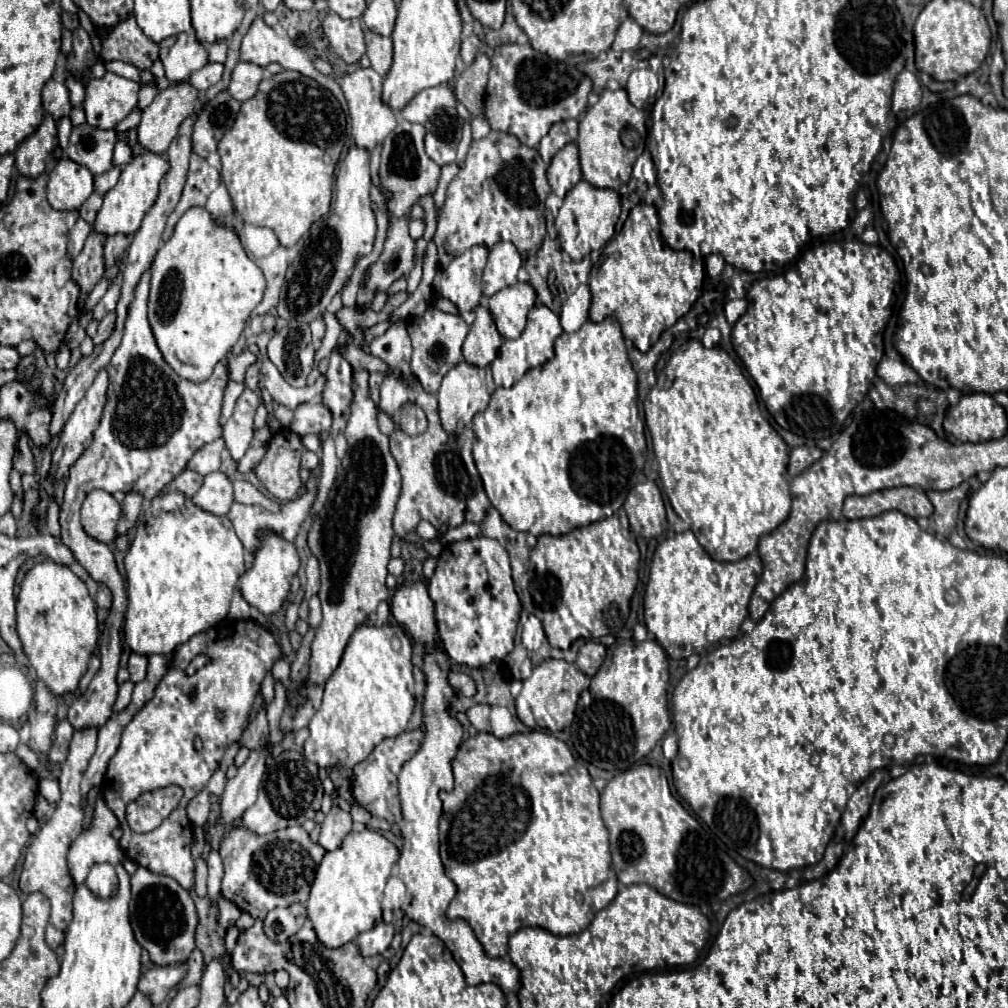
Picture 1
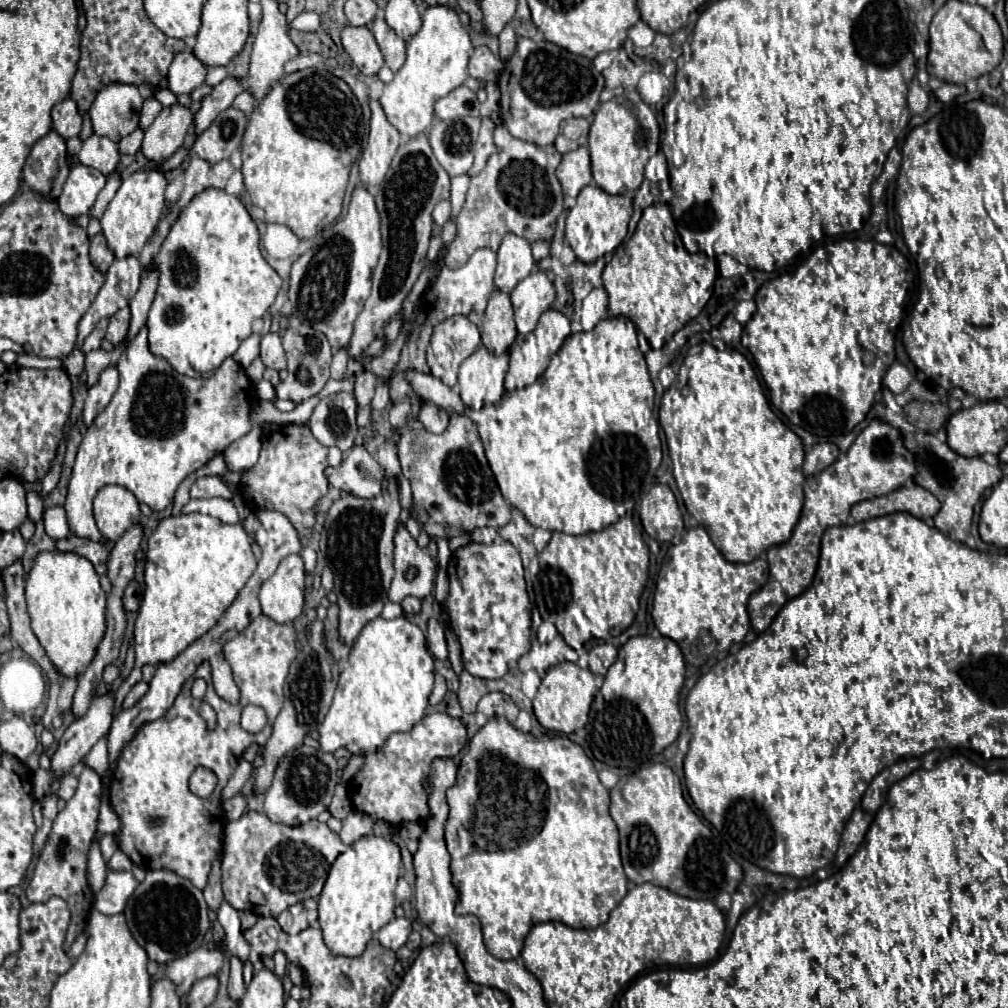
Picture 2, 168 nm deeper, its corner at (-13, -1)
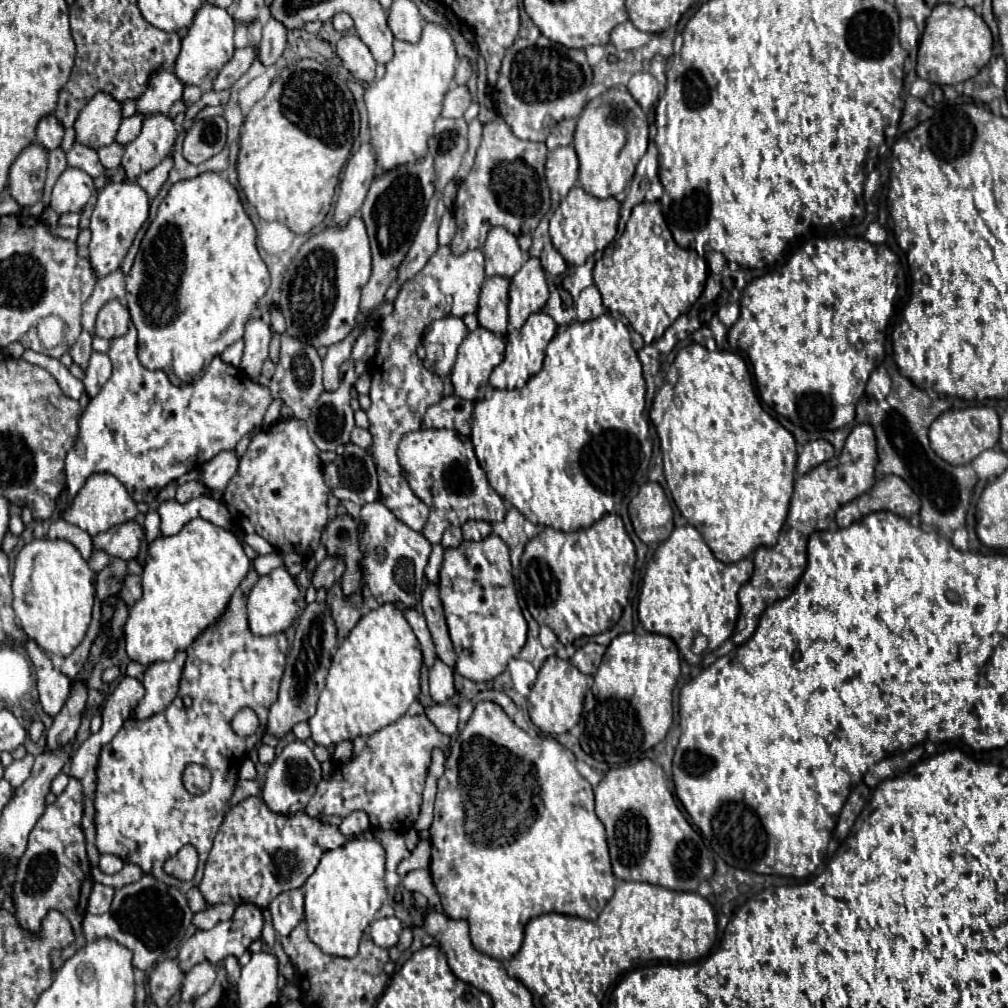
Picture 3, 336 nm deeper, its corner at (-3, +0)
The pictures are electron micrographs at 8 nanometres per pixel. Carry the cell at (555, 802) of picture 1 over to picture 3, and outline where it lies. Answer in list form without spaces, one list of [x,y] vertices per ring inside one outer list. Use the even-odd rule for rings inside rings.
[[[480,701],[474,707],[470,721],[464,725],[464,729],[460,731],[458,739],[454,741],[450,749],[450,755],[446,759],[446,773],[438,781],[438,793],[436,793],[436,803],[434,803],[434,823],[430,827],[430,835],[432,835],[432,847],[434,847],[430,871],[432,871],[436,891],[440,895],[440,901],[442,901],[444,913],[452,919],[466,919],[470,923],[470,937],[472,937],[472,945],[476,947],[476,951],[486,953],[498,961],[508,961],[518,953],[522,945],[522,937],[524,937],[524,925],[530,919],[544,915],[544,913],[562,913],[562,915],[572,915],[572,917],[594,921],[604,909],[604,905],[608,903],[608,899],[614,895],[614,873],[610,865],[604,825],[594,813],[594,791],[592,791],[592,785],[578,773],[574,753],[566,745],[558,743],[554,737],[528,735],[524,729],[516,727],[508,719],[508,715],[502,711],[500,705],[490,703],[490,701]],[[476,835],[480,835],[478,843],[482,849],[470,845],[470,841],[476,841],[472,839]]]

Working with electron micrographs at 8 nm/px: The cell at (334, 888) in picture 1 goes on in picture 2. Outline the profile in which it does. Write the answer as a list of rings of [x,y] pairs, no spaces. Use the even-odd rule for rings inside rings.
[[[380,836],[360,838],[336,858],[318,896],[318,922],[330,952],[338,956],[360,956],[368,940],[394,918],[394,890],[400,864],[400,848]]]

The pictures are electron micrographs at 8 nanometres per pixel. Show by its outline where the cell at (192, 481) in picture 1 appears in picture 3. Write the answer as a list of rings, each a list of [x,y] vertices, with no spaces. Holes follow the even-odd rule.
[[[188,481],[188,483],[184,483],[184,485],[178,487],[176,501],[184,503],[184,501],[190,501],[190,499],[206,495],[206,493],[208,493],[208,489],[204,487],[204,483],[200,483],[200,481]]]

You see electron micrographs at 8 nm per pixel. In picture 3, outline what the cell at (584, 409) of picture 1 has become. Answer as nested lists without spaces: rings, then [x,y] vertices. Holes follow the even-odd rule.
[[[604,313],[604,315],[602,315],[602,317],[598,317],[598,319],[592,319],[592,321],[584,321],[584,323],[578,323],[578,321],[576,321],[576,323],[572,323],[572,325],[568,325],[568,327],[566,327],[566,331],[564,331],[564,333],[558,333],[558,335],[556,335],[556,337],[554,337],[554,339],[552,339],[552,341],[550,341],[550,343],[548,343],[548,347],[546,347],[546,357],[544,357],[544,367],[542,367],[542,371],[540,371],[540,373],[536,373],[536,375],[534,375],[534,377],[530,377],[530,379],[528,379],[528,383],[526,383],[526,385],[524,385],[524,387],[522,387],[522,391],[518,391],[518,389],[514,389],[514,391],[510,391],[510,389],[494,389],[494,393],[492,393],[492,397],[490,397],[490,399],[482,399],[482,401],[476,401],[476,405],[474,405],[474,413],[472,413],[472,431],[471,431],[471,435],[470,435],[470,439],[471,439],[471,441],[472,441],[472,443],[473,443],[473,447],[474,447],[474,451],[475,451],[475,455],[476,455],[476,457],[478,457],[478,461],[480,461],[480,467],[482,467],[482,469],[484,469],[484,471],[486,471],[486,475],[488,475],[488,481],[490,481],[490,485],[492,485],[492,489],[494,489],[494,491],[496,491],[496,493],[498,493],[498,495],[500,495],[500,497],[502,497],[502,499],[504,499],[504,501],[508,501],[508,503],[512,503],[512,505],[514,505],[514,507],[516,507],[516,509],[518,509],[518,511],[520,511],[520,513],[522,513],[522,515],[524,515],[524,517],[526,517],[526,519],[528,519],[528,521],[532,521],[532,523],[534,523],[534,525],[546,525],[546,527],[552,527],[552,529],[558,529],[558,531],[566,531],[566,533],[570,533],[570,531],[578,531],[578,529],[586,529],[586,527],[590,527],[590,525],[594,525],[594,523],[596,523],[596,521],[598,521],[598,519],[602,519],[602,517],[604,517],[604,515],[605,515],[605,514],[606,514],[606,513],[610,513],[610,512],[612,512],[612,511],[613,511],[613,509],[614,509],[614,500],[613,500],[613,495],[614,495],[614,493],[618,493],[618,495],[620,495],[620,497],[622,497],[622,499],[624,499],[624,497],[628,497],[628,495],[634,495],[634,493],[636,493],[636,489],[638,489],[638,487],[640,487],[640,485],[642,485],[642,483],[646,483],[646,475],[648,475],[648,467],[649,467],[649,463],[650,463],[650,458],[651,458],[651,457],[652,457],[652,443],[650,443],[650,439],[649,439],[649,419],[648,419],[648,417],[647,417],[647,415],[646,415],[646,413],[645,413],[645,395],[646,395],[646,384],[645,384],[645,380],[644,380],[644,377],[642,377],[642,365],[640,365],[640,359],[638,359],[638,355],[636,355],[636,351],[634,351],[634,347],[632,347],[632,343],[630,343],[630,333],[628,333],[628,327],[626,327],[626,325],[624,325],[624,323],[622,323],[622,321],[620,321],[620,319],[618,319],[618,321],[616,321],[616,319],[614,319],[614,317],[610,317],[610,315],[608,315],[608,313]],[[618,481],[630,481],[630,483],[640,483],[640,485],[632,485],[632,487],[622,487],[622,483],[620,483],[620,487],[612,487],[612,489],[610,489],[610,491],[612,491],[612,493],[610,493],[610,494],[607,494],[607,493],[605,493],[605,492],[604,492],[604,489],[606,489],[606,487],[608,487],[608,483],[618,483]]]

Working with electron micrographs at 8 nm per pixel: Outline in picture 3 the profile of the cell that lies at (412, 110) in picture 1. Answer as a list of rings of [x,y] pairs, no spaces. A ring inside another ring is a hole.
[[[456,85],[444,95],[442,103],[442,117],[462,117],[464,111],[468,109],[472,97],[466,85]]]

